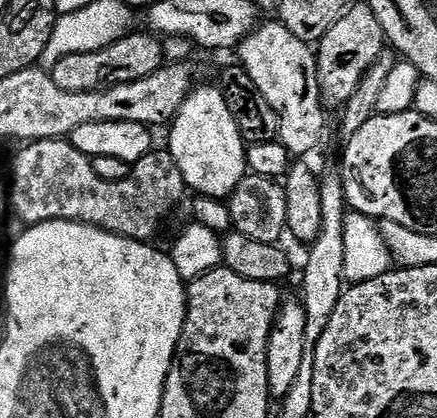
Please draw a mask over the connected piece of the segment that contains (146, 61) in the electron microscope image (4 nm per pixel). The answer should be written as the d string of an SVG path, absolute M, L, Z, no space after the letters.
M127 33L125 38L114 42L108 48L104 48L100 52L88 52L87 54L77 54L76 56L64 56L64 60L60 60L54 66L52 77L56 88L64 88L64 92L88 92L89 90L107 90L109 86L119 86L125 82L135 82L144 76L148 76L152 71L157 70L163 65L162 60L162 44L161 41L153 33L146 34Z

